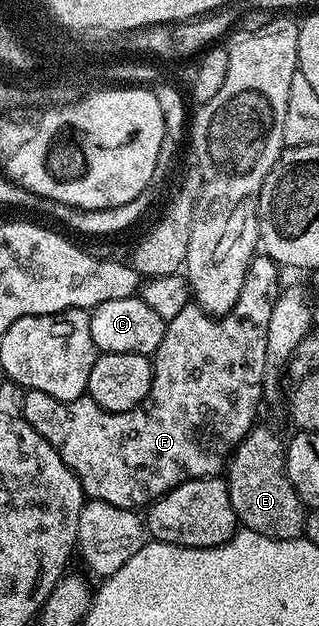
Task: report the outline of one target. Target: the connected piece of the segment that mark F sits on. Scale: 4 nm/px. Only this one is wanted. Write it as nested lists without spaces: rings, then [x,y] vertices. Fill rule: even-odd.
[[[264,254],[254,255],[253,261],[249,263],[247,274],[243,278],[243,290],[239,294],[239,302],[235,302],[233,309],[226,316],[210,316],[204,312],[196,302],[190,302],[175,314],[165,325],[163,342],[159,342],[157,351],[153,353],[151,359],[153,362],[153,381],[151,390],[147,398],[139,405],[126,412],[108,412],[103,410],[95,403],[88,394],[79,397],[77,400],[56,400],[51,398],[51,394],[42,392],[26,391],[24,393],[25,401],[19,409],[20,415],[25,419],[40,436],[47,438],[50,446],[63,458],[63,462],[73,471],[75,478],[79,478],[79,486],[84,490],[86,497],[99,502],[107,502],[111,506],[120,508],[132,508],[134,510],[144,509],[153,503],[163,494],[167,494],[175,486],[179,486],[188,480],[201,480],[205,476],[217,476],[228,465],[229,457],[243,442],[243,438],[258,423],[257,407],[261,404],[263,397],[263,385],[265,383],[265,359],[267,358],[267,322],[271,322],[271,310],[275,306],[279,295],[277,288],[277,272],[279,265]]]

